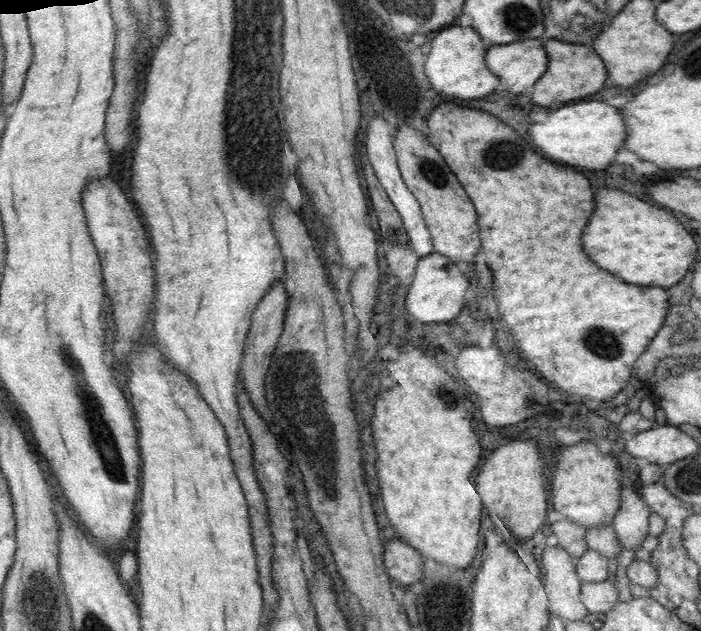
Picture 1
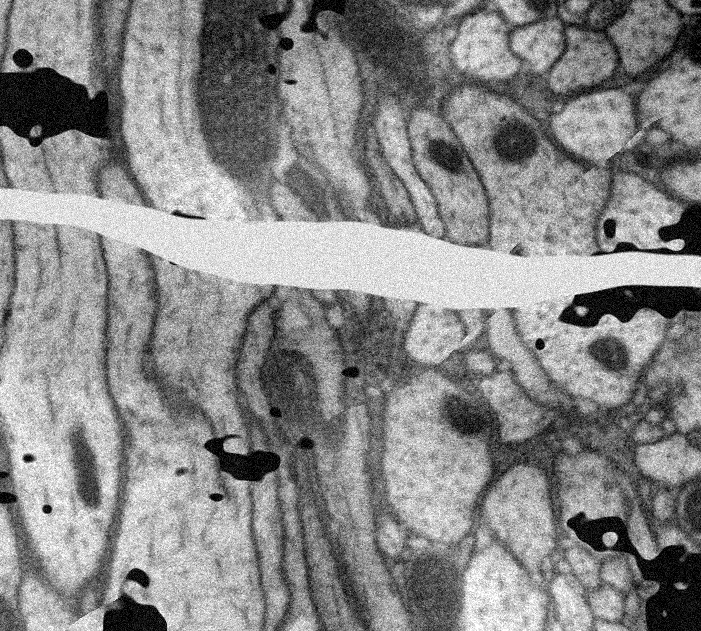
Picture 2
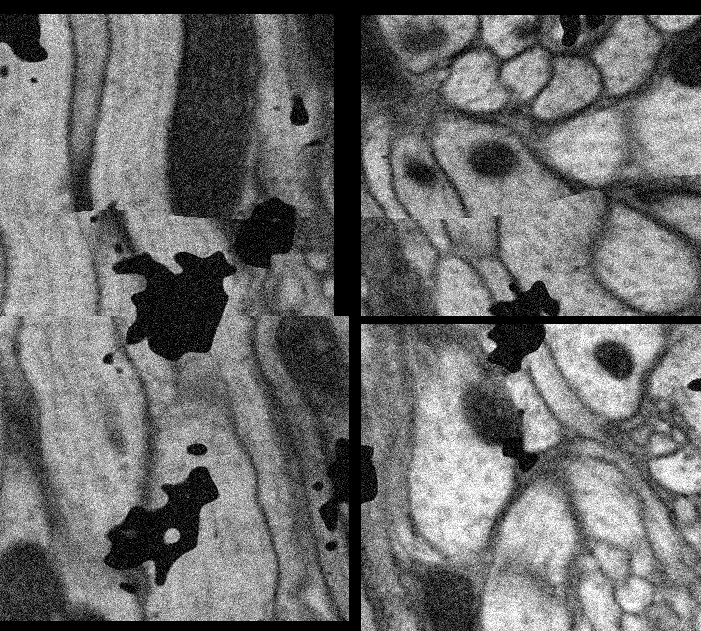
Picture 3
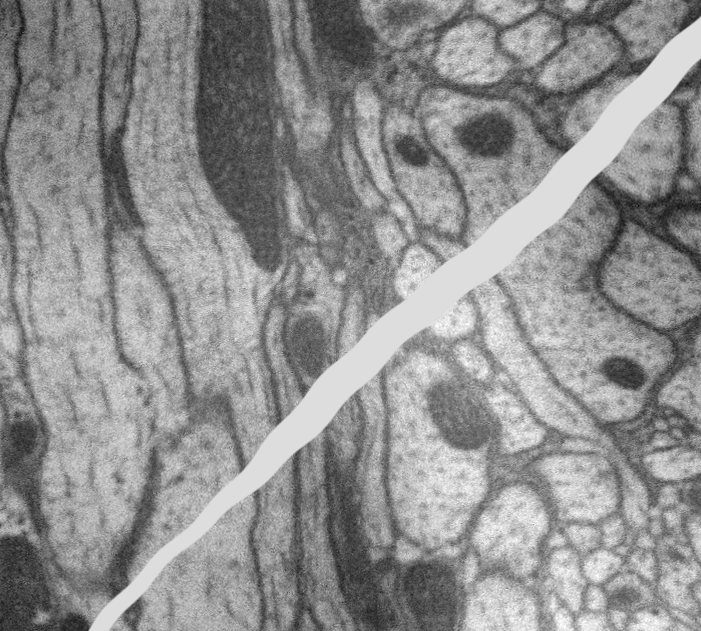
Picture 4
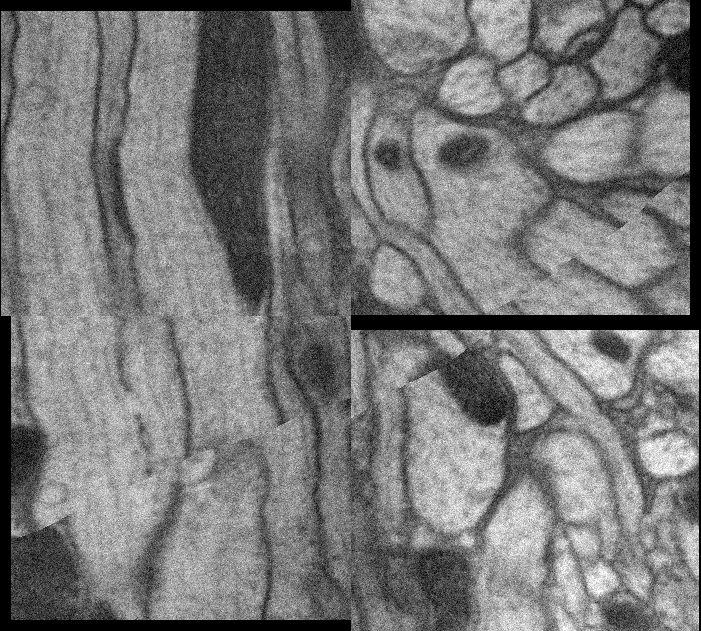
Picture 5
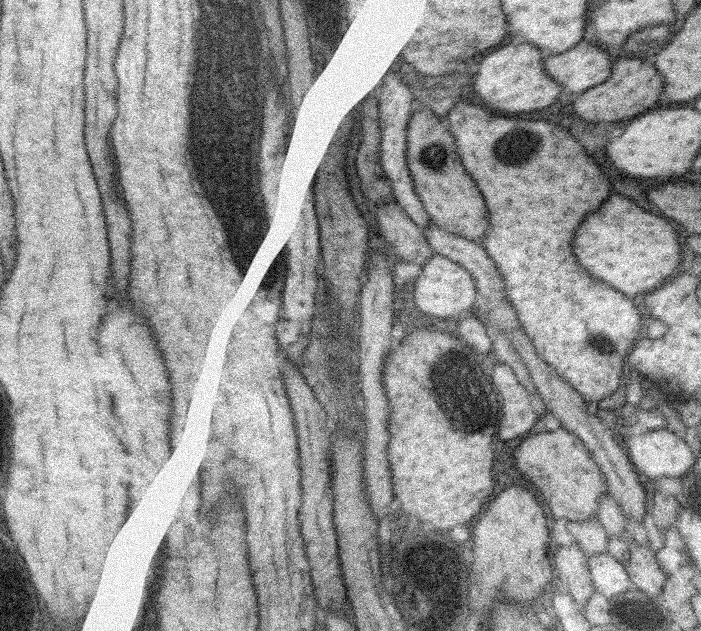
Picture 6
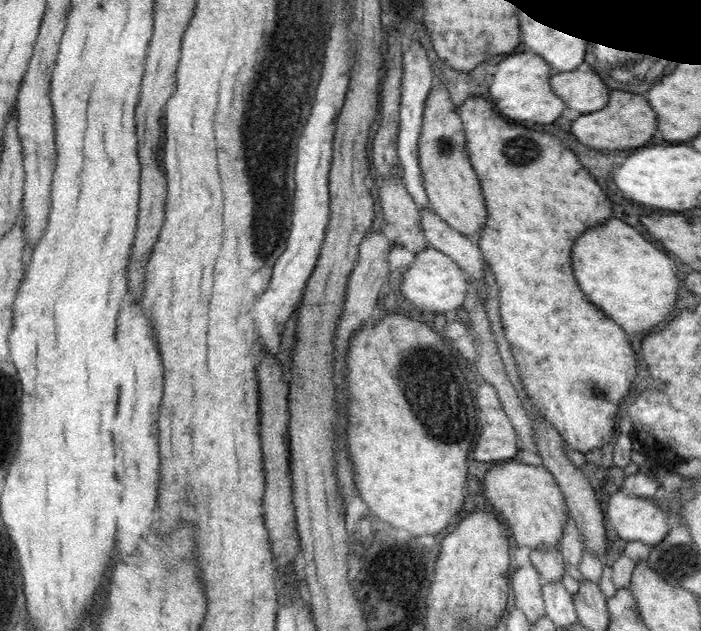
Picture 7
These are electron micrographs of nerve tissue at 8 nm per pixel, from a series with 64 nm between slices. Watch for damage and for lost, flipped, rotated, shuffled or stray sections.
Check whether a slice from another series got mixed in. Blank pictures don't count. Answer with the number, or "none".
none

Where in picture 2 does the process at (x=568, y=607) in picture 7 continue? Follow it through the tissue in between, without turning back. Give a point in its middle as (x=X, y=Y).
(x=607, y=605)

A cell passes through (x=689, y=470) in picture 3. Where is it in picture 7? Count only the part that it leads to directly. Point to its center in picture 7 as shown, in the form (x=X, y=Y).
(x=630, y=518)

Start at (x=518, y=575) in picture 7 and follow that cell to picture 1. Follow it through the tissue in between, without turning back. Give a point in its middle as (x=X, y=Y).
(x=562, y=587)

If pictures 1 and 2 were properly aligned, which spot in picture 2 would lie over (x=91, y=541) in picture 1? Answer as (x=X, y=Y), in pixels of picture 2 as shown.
(x=50, y=573)

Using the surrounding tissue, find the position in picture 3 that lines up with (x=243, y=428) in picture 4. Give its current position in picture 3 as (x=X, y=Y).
(x=244, y=432)

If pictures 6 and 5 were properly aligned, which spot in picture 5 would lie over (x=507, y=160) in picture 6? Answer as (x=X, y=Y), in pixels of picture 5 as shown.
(x=452, y=157)

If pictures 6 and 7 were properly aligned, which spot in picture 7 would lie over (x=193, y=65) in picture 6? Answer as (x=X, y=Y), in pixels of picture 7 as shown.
(x=259, y=48)

